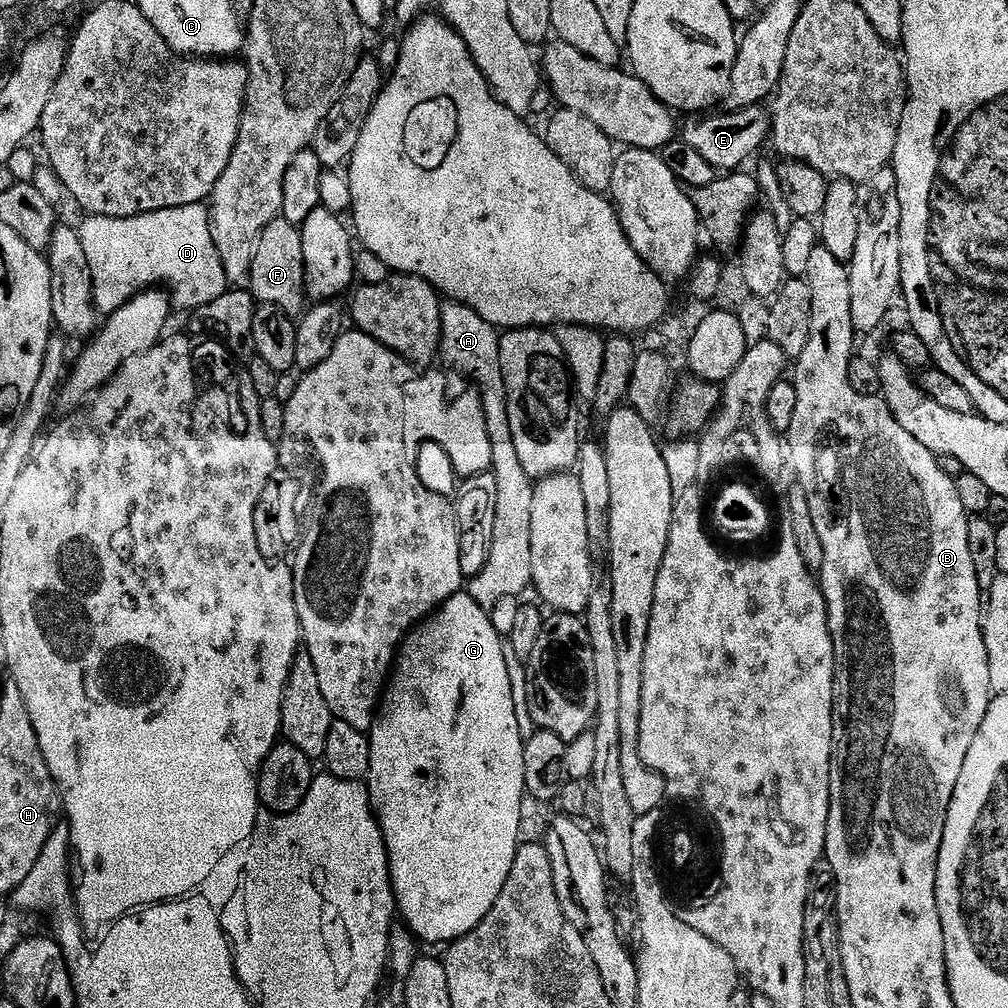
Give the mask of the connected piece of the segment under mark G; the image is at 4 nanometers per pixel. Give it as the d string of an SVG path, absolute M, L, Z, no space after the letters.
M467 591L455 592L433 615L417 624L404 637L390 669L378 715L372 722L368 736L368 800L372 803L377 822L380 823L382 838L388 851L392 888L396 891L396 907L402 920L404 916L405 922L408 923L409 930L428 944L447 946L453 940L461 940L463 936L473 932L484 921L486 914L490 914L494 902L498 902L498 894L502 894L506 878L510 878L516 851L522 843L520 823L524 820L524 800L526 801L526 773L523 766L526 738L518 730L518 716L514 714L514 690L510 686L510 672L506 670L504 645L505 641L498 634L498 630L494 630L494 622L485 608L478 606L478 602L474 602L474 598L468 595Z

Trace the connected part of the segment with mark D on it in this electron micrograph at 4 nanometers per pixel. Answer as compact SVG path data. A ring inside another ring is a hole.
M203 203L178 206L170 210L154 210L130 218L89 215L84 219L88 220L78 224L78 231L82 250L86 250L86 262L92 279L92 303L96 305L97 313L117 312L135 296L155 289L155 284L165 284L169 288L167 291L173 309L195 310L214 302L223 292L229 291L230 281L222 270L222 260L218 258L218 250L210 234L212 217Z

